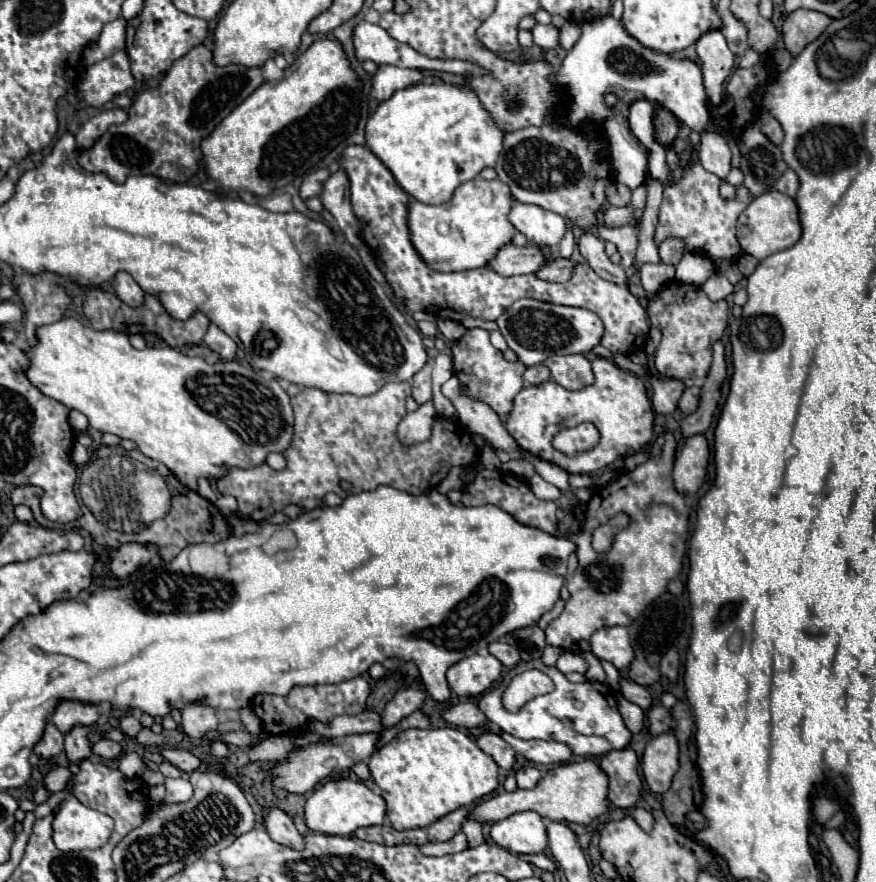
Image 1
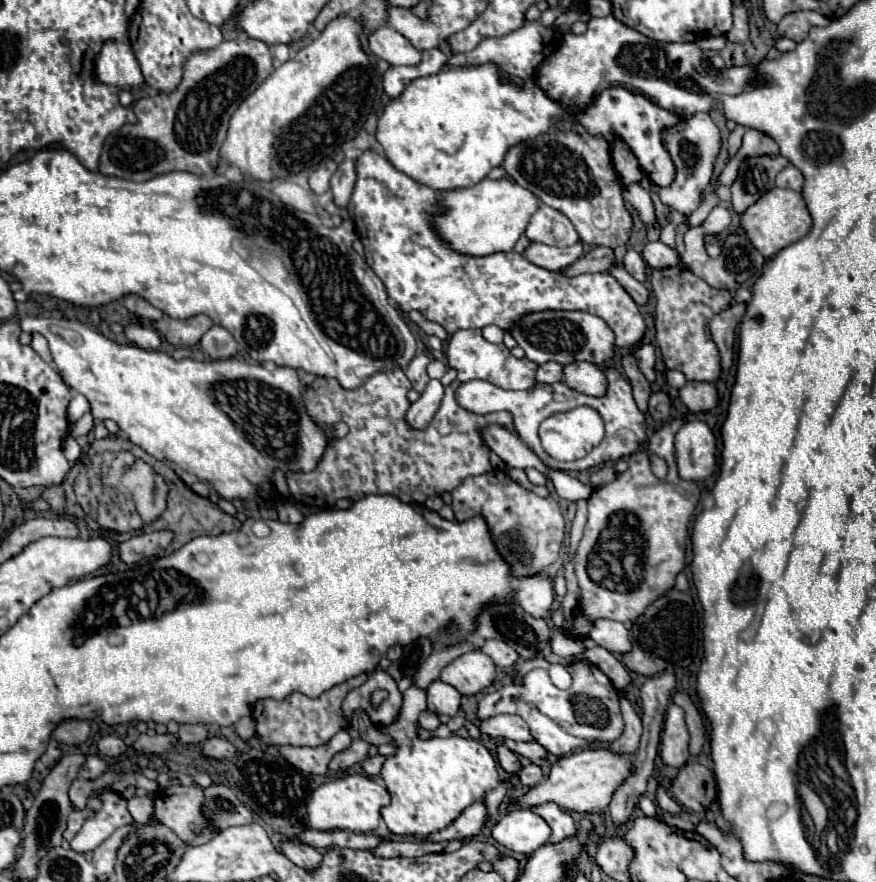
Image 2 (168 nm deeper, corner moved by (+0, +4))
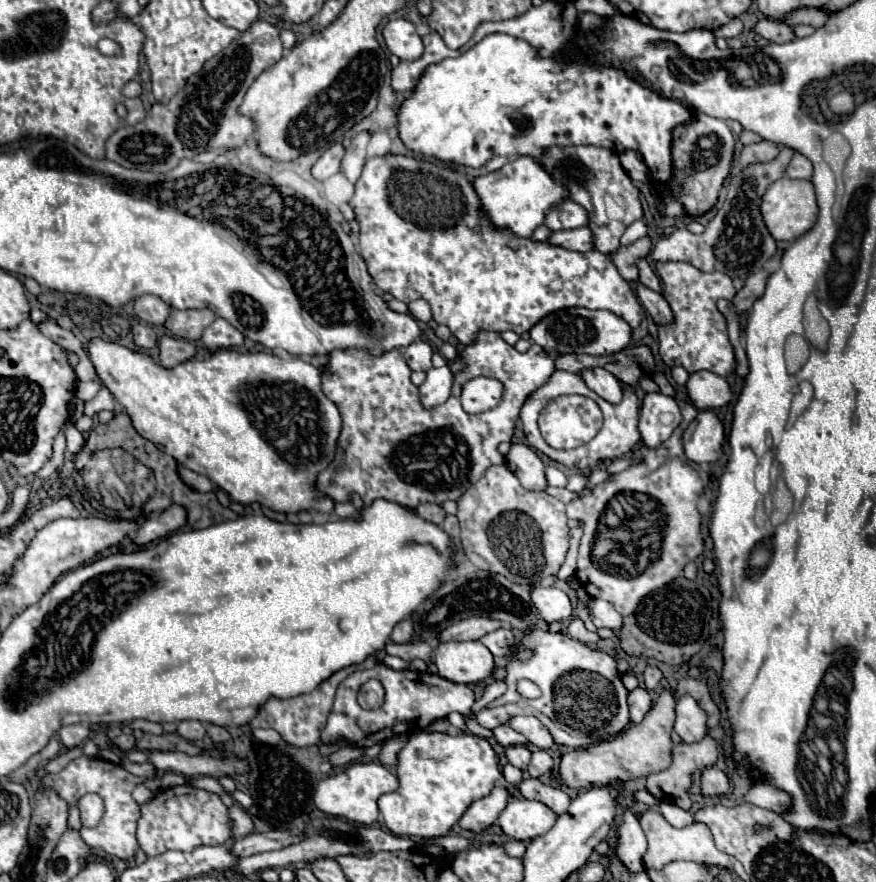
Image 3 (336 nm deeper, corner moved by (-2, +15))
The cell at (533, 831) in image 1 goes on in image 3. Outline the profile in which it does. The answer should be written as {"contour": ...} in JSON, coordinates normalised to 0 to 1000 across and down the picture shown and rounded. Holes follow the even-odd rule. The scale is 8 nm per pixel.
{"contour":[[[584,905],[568,927],[573,943],[587,952],[610,952],[623,946],[632,932],[635,923],[619,909]]]}

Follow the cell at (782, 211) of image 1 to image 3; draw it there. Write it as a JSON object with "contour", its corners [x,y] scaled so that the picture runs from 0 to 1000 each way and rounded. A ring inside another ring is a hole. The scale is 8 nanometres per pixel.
{"contour":[[[895,200],[877,213],[877,218],[870,224],[868,238],[870,238],[872,252],[879,261],[879,265],[884,268],[884,272],[906,274],[911,268],[920,265],[934,247],[934,231],[932,231],[932,222],[929,222],[929,211],[925,204],[904,204],[900,200]]]}

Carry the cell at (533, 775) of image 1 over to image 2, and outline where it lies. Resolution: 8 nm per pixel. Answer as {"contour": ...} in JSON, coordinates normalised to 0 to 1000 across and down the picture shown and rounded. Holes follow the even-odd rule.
{"contour":[[[605,865],[605,867],[600,867],[600,870],[596,870],[596,872],[594,872],[591,881],[594,881],[596,890],[607,892],[607,890],[612,890],[612,888],[616,888],[616,885],[619,885],[619,872],[616,872],[614,867]]]}

